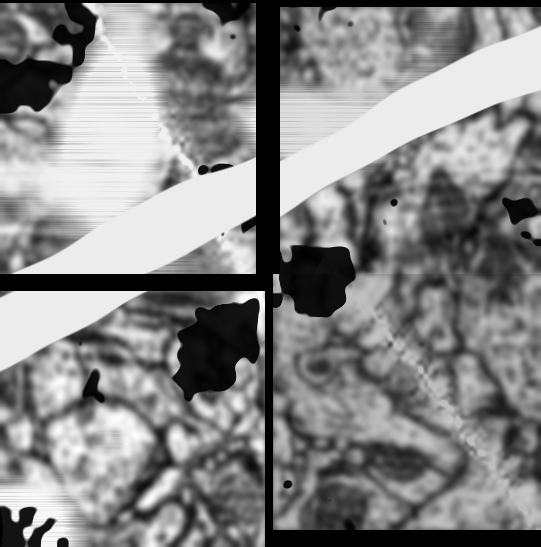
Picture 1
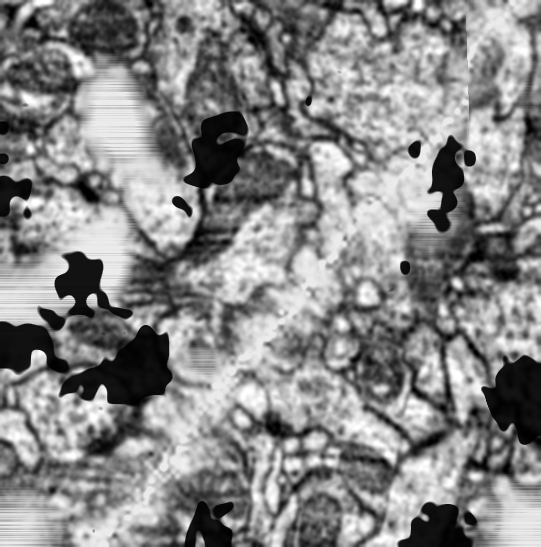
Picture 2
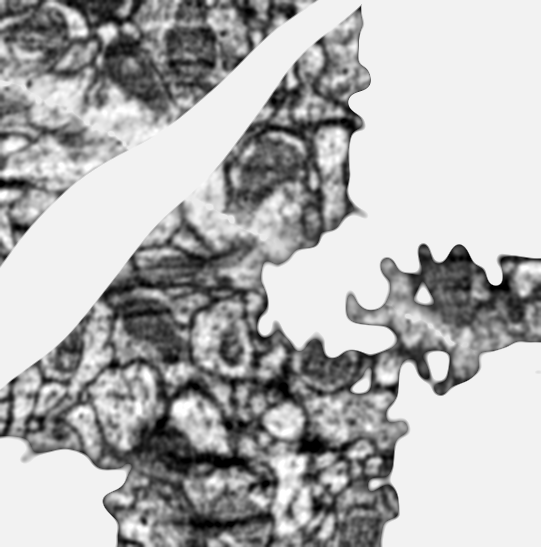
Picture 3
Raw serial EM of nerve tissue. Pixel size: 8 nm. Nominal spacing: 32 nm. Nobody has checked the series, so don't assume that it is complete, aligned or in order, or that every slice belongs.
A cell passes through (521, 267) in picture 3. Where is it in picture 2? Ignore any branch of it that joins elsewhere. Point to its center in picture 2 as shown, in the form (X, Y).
(532, 232)

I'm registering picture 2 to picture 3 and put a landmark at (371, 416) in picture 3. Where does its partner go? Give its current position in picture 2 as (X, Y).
(324, 404)

